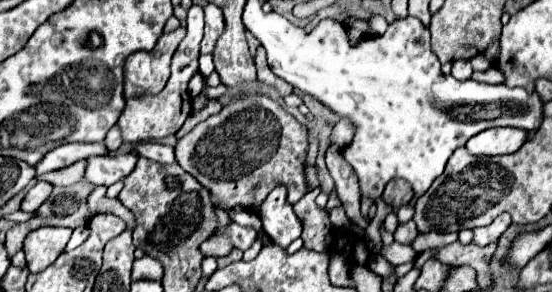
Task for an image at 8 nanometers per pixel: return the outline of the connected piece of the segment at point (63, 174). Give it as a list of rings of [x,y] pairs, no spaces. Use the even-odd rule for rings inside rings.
[[[80,160],[68,168],[60,168],[60,170],[54,170],[54,172],[48,172],[48,174],[42,174],[42,176],[36,176],[36,180],[44,180],[44,182],[50,182],[52,186],[72,186],[76,182],[82,180],[80,172],[84,172],[84,162],[86,160]]]

